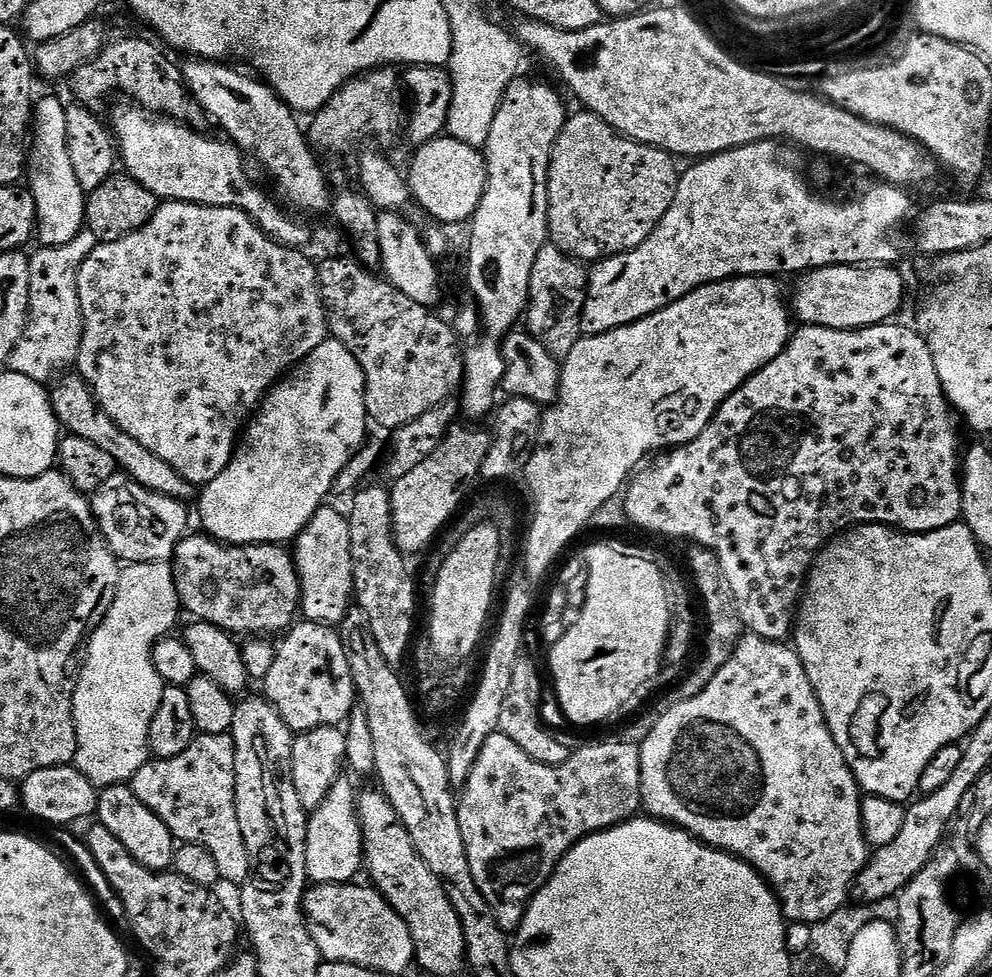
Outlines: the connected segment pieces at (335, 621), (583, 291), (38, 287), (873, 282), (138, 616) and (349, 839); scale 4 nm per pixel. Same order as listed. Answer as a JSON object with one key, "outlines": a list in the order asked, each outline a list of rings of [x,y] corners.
{"outlines":[[[[331,506],[319,508],[294,541],[294,559],[300,573],[303,619],[313,624],[339,626],[353,608],[356,596],[356,563],[352,560],[348,516]]],[[[551,242],[545,244],[534,262],[532,294],[526,313],[527,331],[540,338],[545,335],[543,332],[550,331],[555,324],[564,324],[567,320],[575,321],[583,312],[588,297],[588,273],[589,269],[581,261],[572,259]]],[[[83,230],[76,238],[64,246],[53,248],[37,247],[36,253],[30,256],[30,290],[32,291],[32,309],[28,311],[28,325],[24,337],[18,342],[10,361],[11,371],[26,374],[26,378],[34,378],[39,384],[47,385],[55,381],[61,374],[67,373],[80,357],[80,347],[84,337],[84,315],[82,302],[78,298],[78,270],[86,258],[90,258],[98,241],[93,234]]],[[[832,264],[828,268],[813,268],[799,277],[796,297],[790,300],[791,311],[801,325],[813,324],[836,330],[869,328],[891,321],[895,317],[892,315],[904,304],[904,276],[898,269],[891,264]]],[[[169,561],[130,564],[121,571],[114,606],[110,606],[104,621],[88,637],[86,655],[83,657],[84,669],[81,672],[79,669],[72,693],[74,722],[78,734],[74,767],[86,774],[86,778],[90,778],[97,790],[109,788],[111,784],[131,781],[132,776],[138,774],[138,770],[142,770],[142,766],[150,759],[150,722],[154,722],[158,702],[162,702],[166,687],[166,681],[156,669],[152,652],[155,651],[157,642],[173,631],[172,627],[179,622],[180,616],[182,617],[180,594],[176,589],[176,574]]],[[[347,778],[336,780],[320,808],[311,809],[306,834],[306,866],[313,885],[350,884],[362,872],[364,858],[364,832],[360,828],[358,788]]]]}

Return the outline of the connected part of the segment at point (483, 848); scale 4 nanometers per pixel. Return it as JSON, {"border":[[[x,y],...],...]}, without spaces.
{"border":[[[497,731],[492,736],[486,738],[485,745],[482,746],[478,754],[477,762],[469,776],[468,783],[462,789],[462,795],[458,800],[458,822],[462,826],[462,842],[466,842],[466,858],[470,858],[470,874],[474,874],[474,882],[478,882],[478,890],[486,898],[498,926],[505,934],[515,933],[519,928],[522,918],[526,914],[528,904],[533,896],[540,891],[540,887],[551,878],[554,870],[562,862],[562,858],[571,850],[578,841],[585,840],[593,832],[604,832],[608,828],[615,828],[616,825],[624,823],[626,820],[633,819],[641,811],[642,797],[642,762],[640,761],[639,744],[624,740],[608,740],[605,744],[588,744],[585,748],[580,748],[569,755],[564,764],[543,764],[534,762],[530,754],[526,754],[510,738],[506,738],[504,733]]]}

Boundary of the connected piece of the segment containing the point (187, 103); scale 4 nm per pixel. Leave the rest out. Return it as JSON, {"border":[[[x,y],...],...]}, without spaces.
{"border":[[[116,40],[104,45],[88,64],[83,64],[70,77],[72,92],[77,101],[85,108],[100,110],[107,96],[121,92],[121,97],[135,102],[147,112],[154,112],[157,116],[166,116],[170,120],[187,122],[192,126],[200,126],[206,115],[203,109],[189,95],[188,87],[184,83],[184,76],[179,63],[164,57],[163,47],[155,48],[148,40]]]}

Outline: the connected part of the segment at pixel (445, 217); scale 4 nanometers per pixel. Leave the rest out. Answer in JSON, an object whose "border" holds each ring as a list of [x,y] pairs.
{"border":[[[437,138],[419,145],[415,149],[416,157],[412,160],[412,169],[407,169],[408,186],[412,189],[412,198],[417,205],[421,204],[429,212],[433,221],[441,225],[460,224],[471,221],[473,214],[488,189],[488,166],[484,159],[483,151],[472,148],[463,139]]]}

